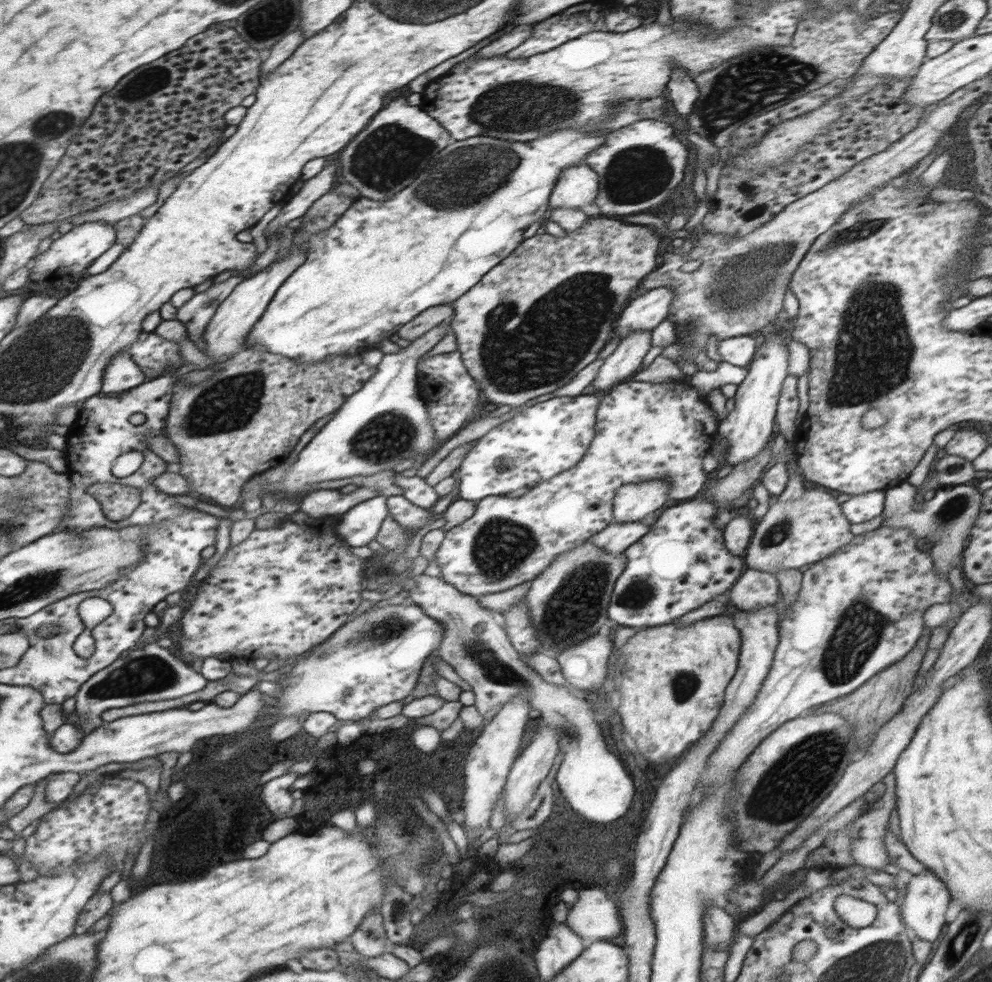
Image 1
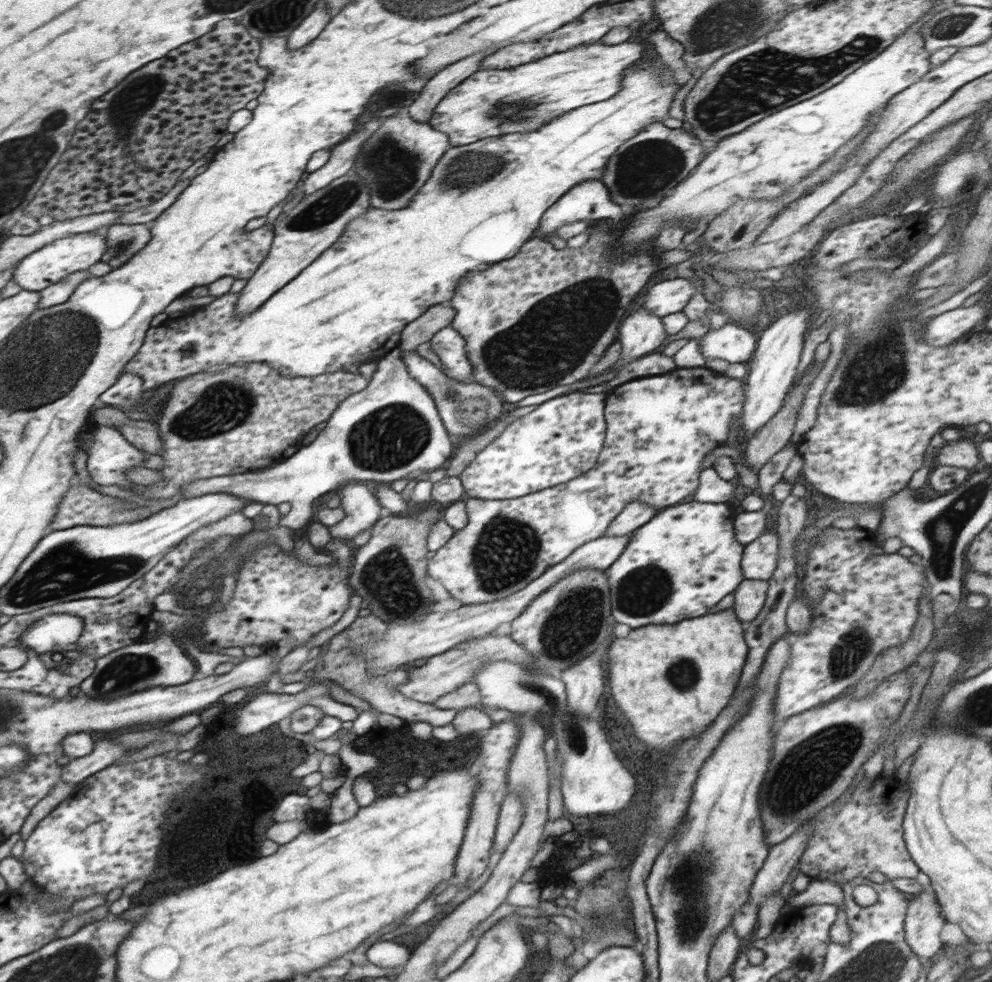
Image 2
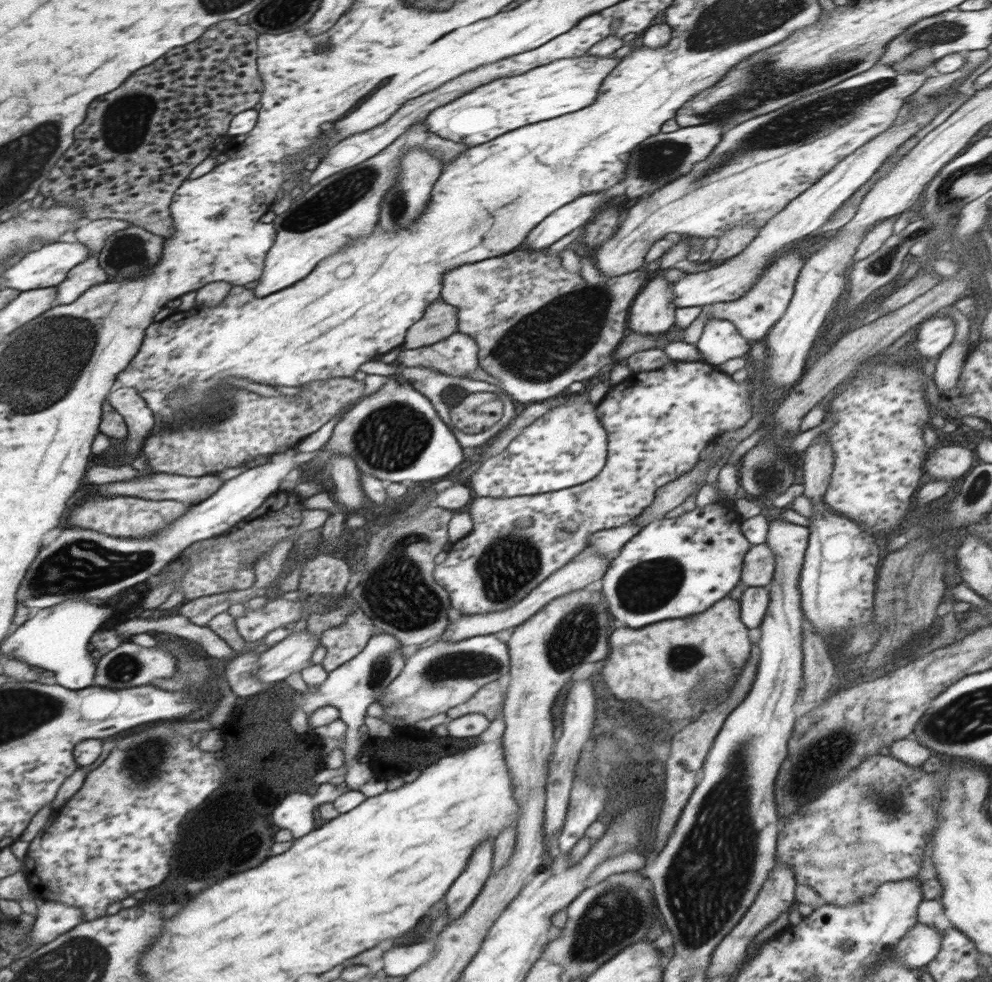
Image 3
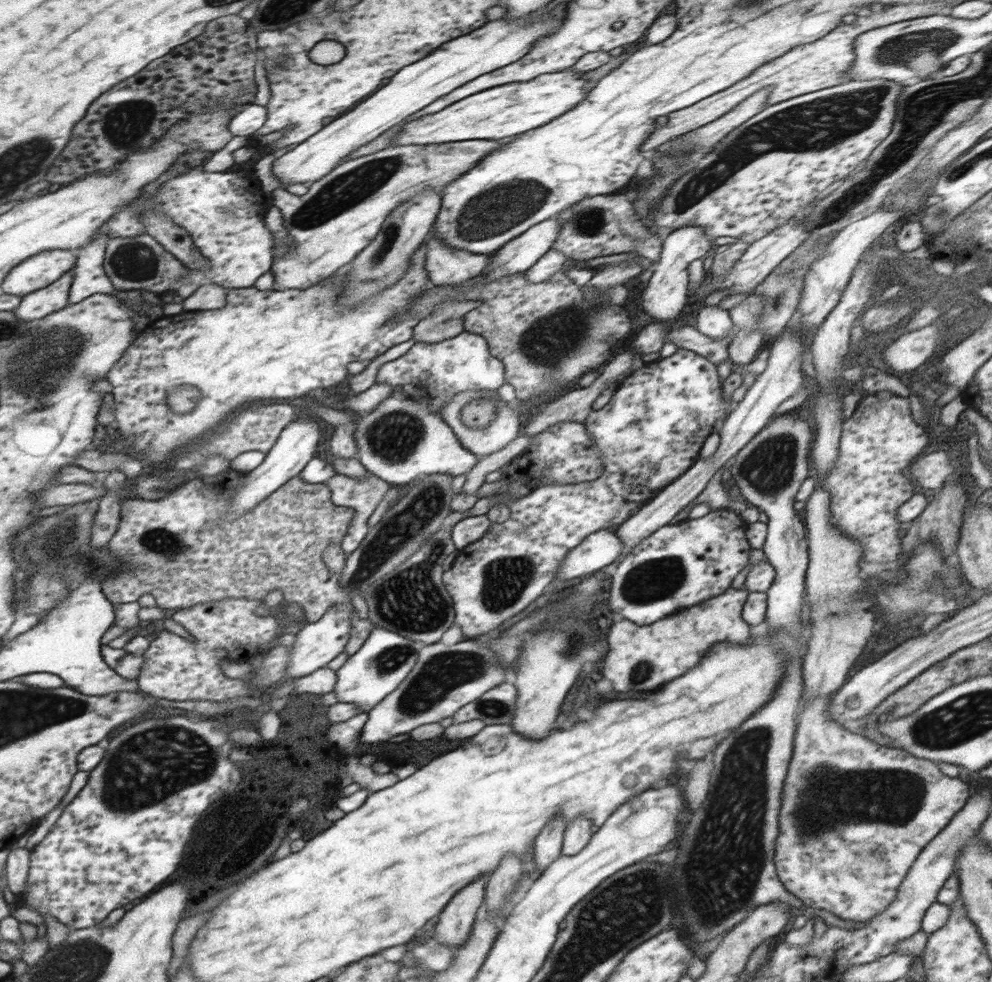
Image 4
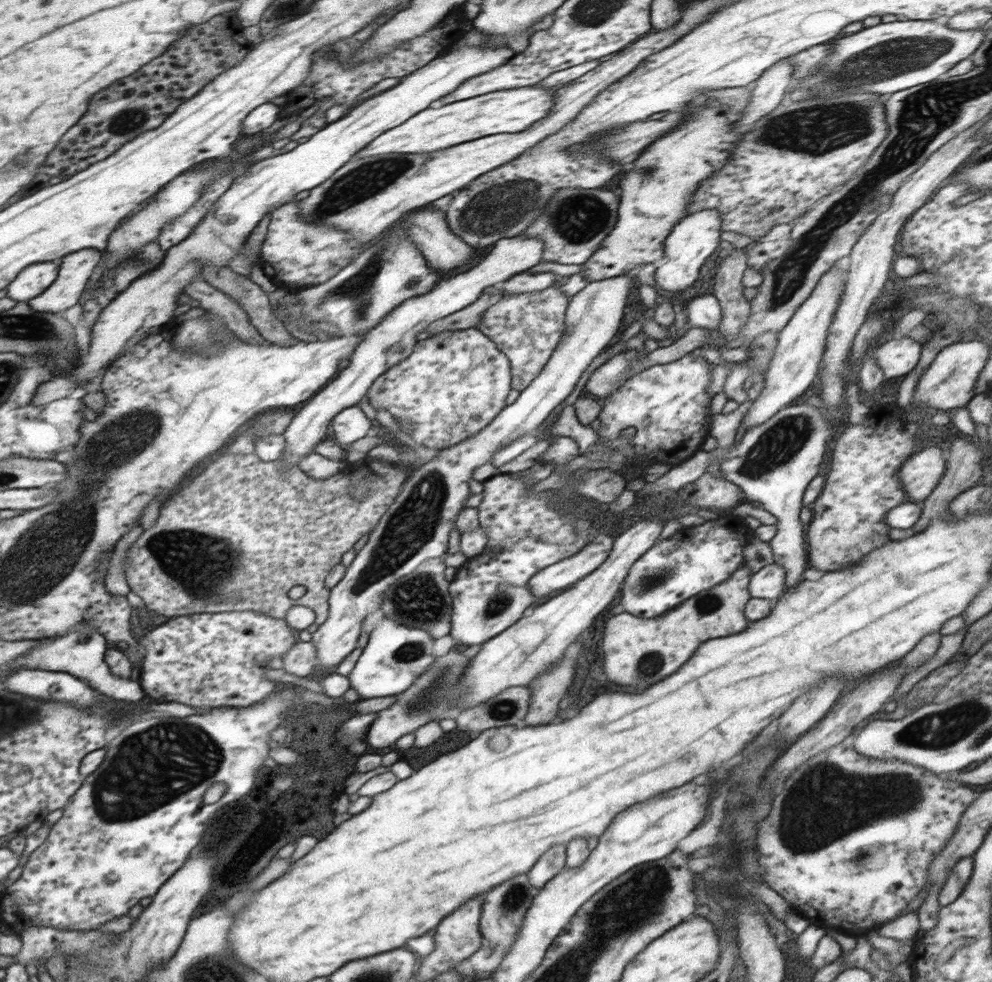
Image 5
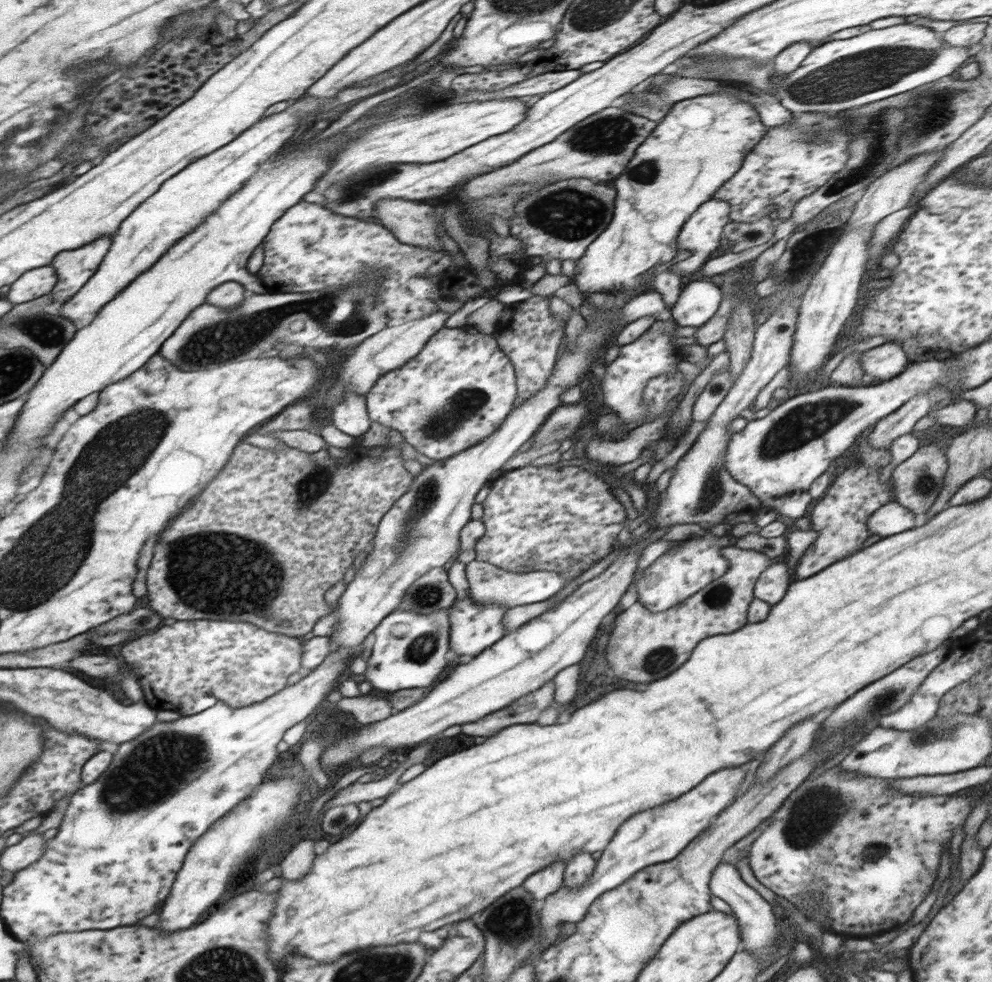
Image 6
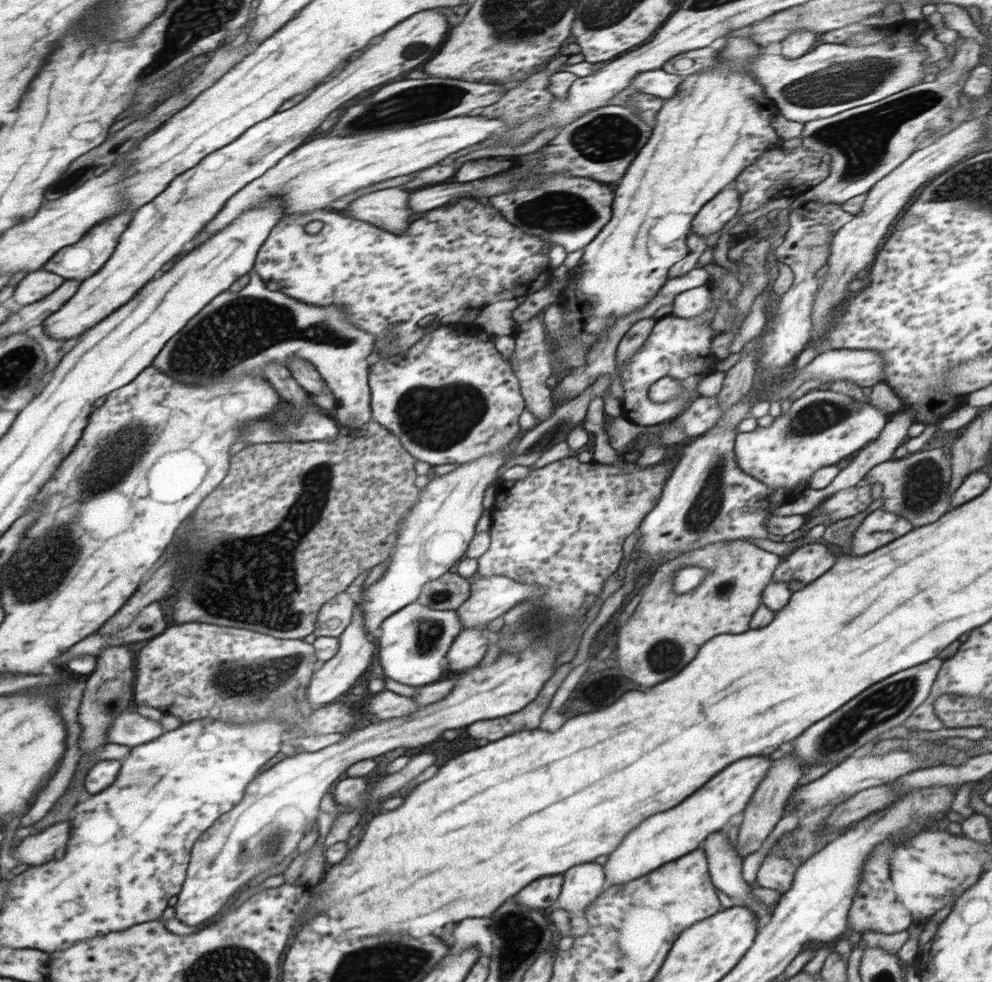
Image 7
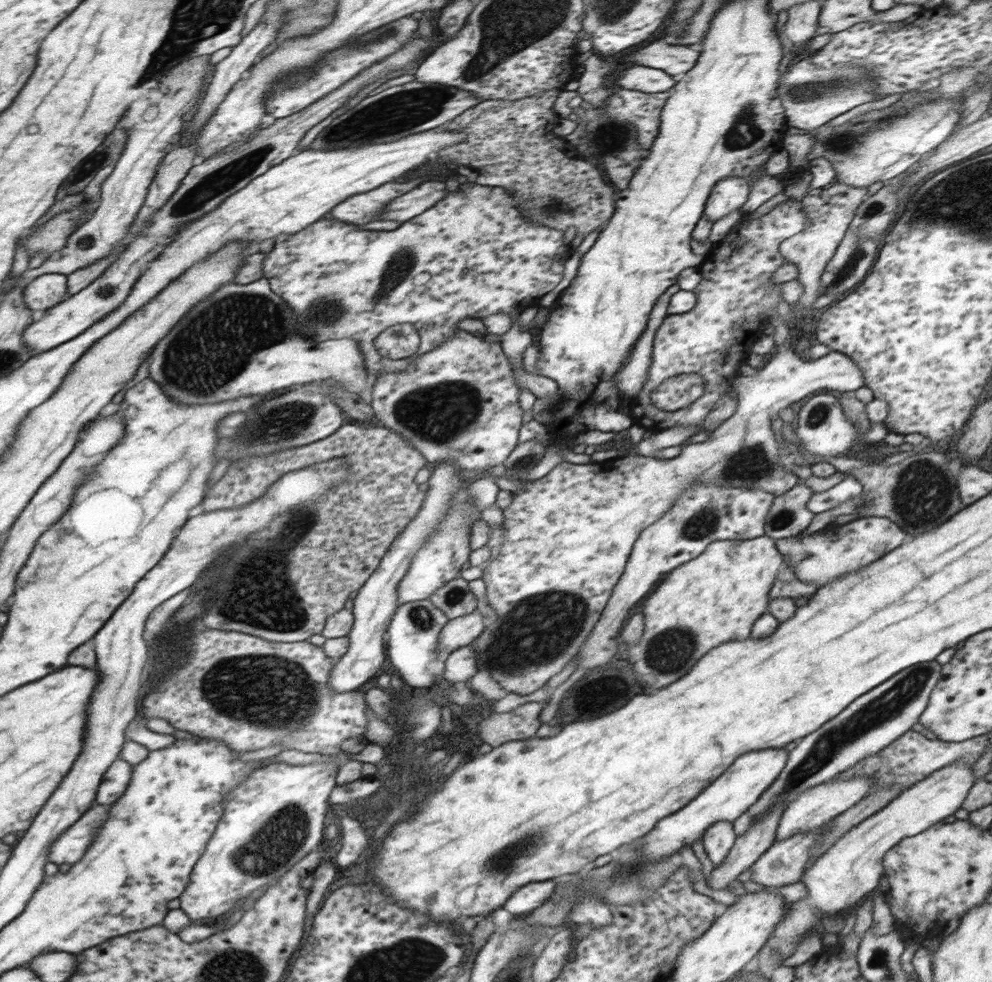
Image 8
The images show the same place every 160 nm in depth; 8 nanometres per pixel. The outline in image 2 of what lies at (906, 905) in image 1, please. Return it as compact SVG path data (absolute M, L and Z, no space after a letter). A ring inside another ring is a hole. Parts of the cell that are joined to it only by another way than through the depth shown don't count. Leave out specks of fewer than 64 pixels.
M934 891L919 892L909 900L906 911L904 930L908 947L920 958L932 958L945 948L940 939L945 923Z

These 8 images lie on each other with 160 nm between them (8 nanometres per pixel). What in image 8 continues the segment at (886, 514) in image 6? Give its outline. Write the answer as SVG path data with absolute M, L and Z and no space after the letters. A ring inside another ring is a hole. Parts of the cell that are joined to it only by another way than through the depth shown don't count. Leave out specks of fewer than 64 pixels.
M866 516L859 520L844 524L844 526L828 526L826 532L810 534L805 538L790 537L778 539L775 543L777 549L788 556L785 563L793 568L798 580L824 586L848 572L856 572L874 560L880 560L880 556L888 554L890 550L898 548L906 538L906 532L900 530L894 522L884 517ZM822 534L824 542L816 544L816 536Z

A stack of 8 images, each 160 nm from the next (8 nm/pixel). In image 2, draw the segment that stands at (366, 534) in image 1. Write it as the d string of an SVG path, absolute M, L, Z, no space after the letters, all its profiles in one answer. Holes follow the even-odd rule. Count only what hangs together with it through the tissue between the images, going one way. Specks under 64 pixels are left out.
M350 480L337 490L336 495L340 497L340 507L345 512L345 517L338 524L328 527L332 537L342 538L344 542L353 539L374 527L385 514L384 508L373 493L372 484Z

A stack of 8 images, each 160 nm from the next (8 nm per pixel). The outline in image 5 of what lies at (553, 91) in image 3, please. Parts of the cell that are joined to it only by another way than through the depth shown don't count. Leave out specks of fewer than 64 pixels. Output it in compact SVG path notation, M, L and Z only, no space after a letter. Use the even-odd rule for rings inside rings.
M533 85L522 88L510 88L502 92L490 92L482 96L459 100L445 104L440 108L425 108L416 116L412 116L406 122L391 128L383 135L375 138L358 151L354 157L376 156L380 154L424 154L424 152L436 152L446 150L450 146L456 146L460 142L468 142L488 136L488 134L500 134L500 132L517 133L526 130L528 126L542 120L550 114L551 106L555 99L555 92L549 88Z

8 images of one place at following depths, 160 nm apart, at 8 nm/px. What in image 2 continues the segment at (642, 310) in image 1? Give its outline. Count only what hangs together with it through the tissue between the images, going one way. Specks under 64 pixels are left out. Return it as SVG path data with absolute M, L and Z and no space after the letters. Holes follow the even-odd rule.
M665 278L649 289L642 307L651 310L656 316L668 316L682 311L696 290L696 282L690 279Z

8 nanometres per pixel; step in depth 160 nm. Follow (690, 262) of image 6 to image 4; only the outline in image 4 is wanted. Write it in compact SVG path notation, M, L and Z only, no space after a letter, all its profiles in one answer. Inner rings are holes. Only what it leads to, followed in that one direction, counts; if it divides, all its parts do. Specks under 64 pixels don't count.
M691 226L672 231L663 240L661 256L655 262L654 272L642 292L642 310L654 321L674 321L688 302L688 266L694 260L704 259L713 248L713 240L702 227Z

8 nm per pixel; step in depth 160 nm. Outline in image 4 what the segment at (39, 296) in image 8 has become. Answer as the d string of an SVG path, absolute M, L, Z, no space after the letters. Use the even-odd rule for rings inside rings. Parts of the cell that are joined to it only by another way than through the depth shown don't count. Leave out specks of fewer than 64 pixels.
M52 250L40 252L10 270L1 284L6 294L23 297L31 292L46 288L64 273L74 268L76 252Z

